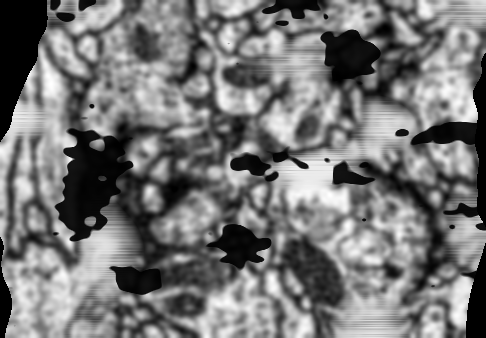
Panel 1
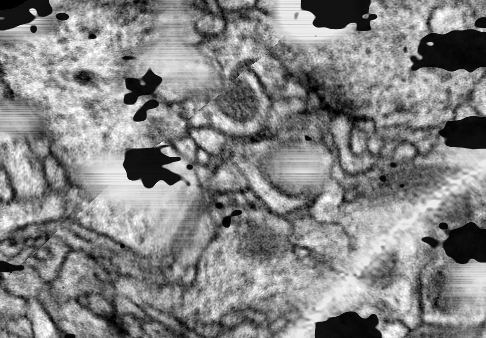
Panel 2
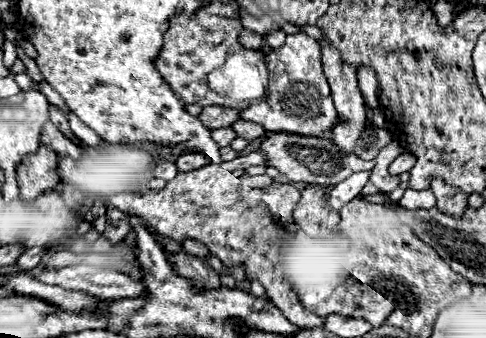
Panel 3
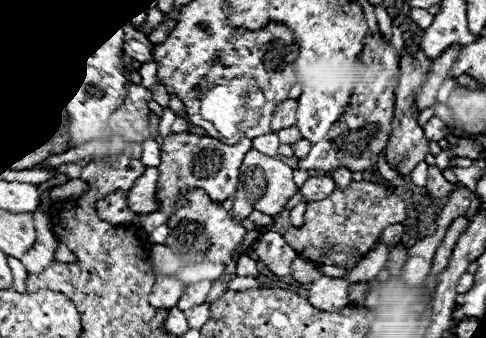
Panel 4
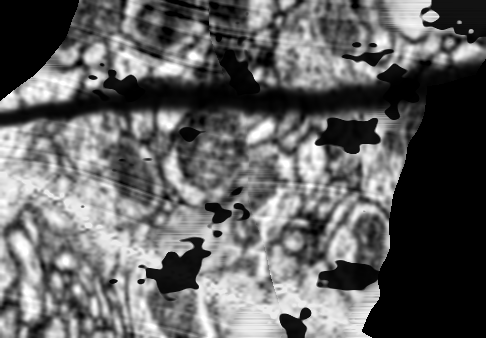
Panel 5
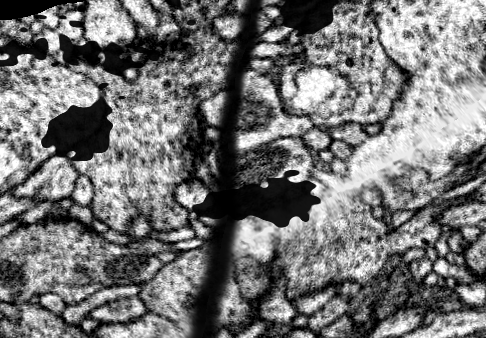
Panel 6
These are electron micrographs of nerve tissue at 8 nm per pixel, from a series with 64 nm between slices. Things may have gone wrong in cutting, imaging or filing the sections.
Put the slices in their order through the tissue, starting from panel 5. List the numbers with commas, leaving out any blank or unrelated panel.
5, 2, 3, 6, 4, 1

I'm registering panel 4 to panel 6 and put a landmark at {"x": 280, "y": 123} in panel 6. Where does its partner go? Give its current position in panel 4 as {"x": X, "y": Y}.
{"x": 234, "y": 151}

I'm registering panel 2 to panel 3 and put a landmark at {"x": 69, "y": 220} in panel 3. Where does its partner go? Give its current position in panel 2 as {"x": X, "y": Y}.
{"x": 105, "y": 329}

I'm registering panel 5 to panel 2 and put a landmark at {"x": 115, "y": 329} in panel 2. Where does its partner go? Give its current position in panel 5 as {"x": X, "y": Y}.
{"x": 73, "y": 311}

